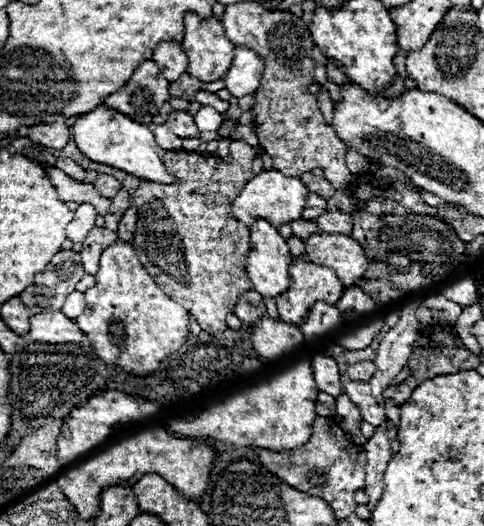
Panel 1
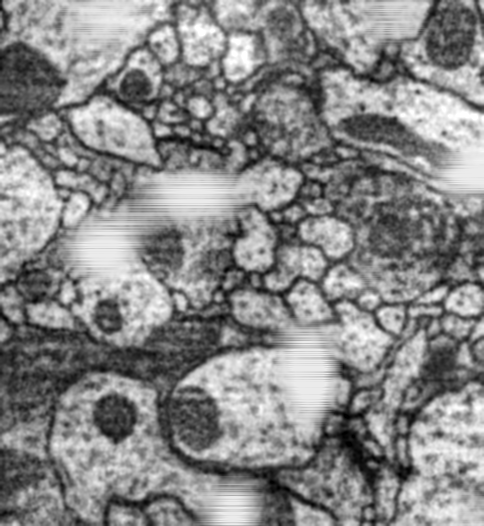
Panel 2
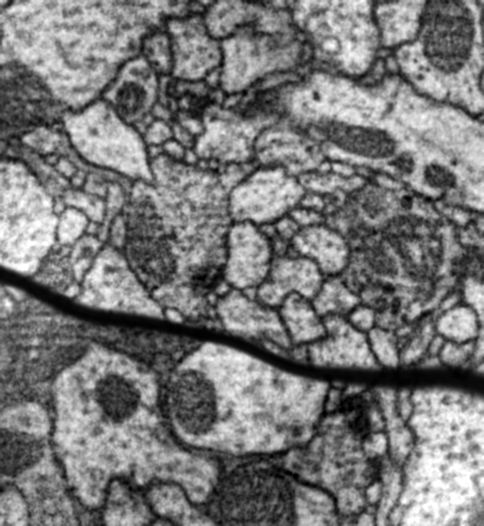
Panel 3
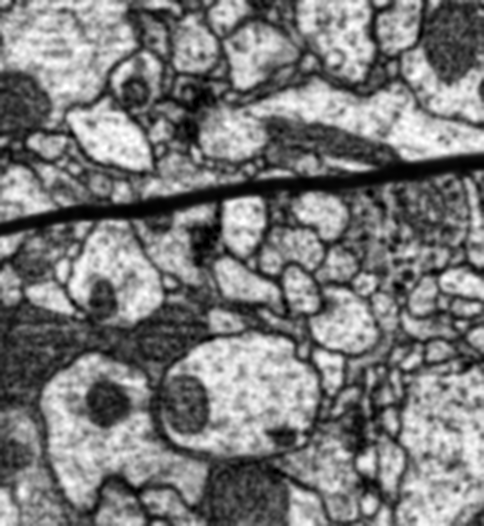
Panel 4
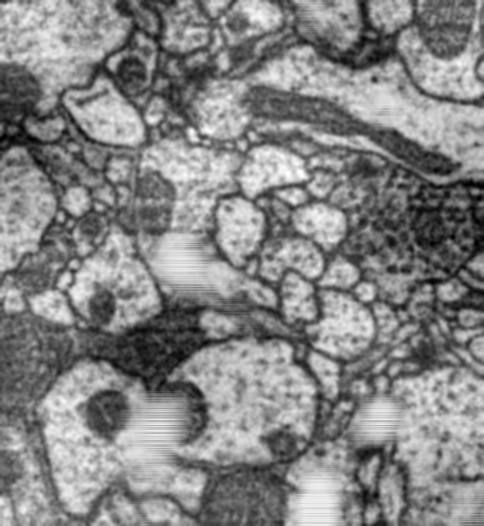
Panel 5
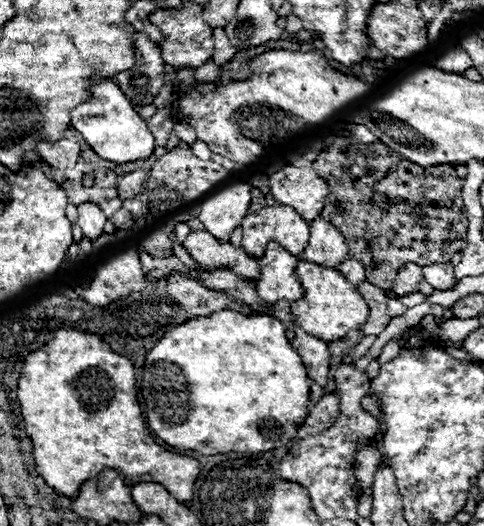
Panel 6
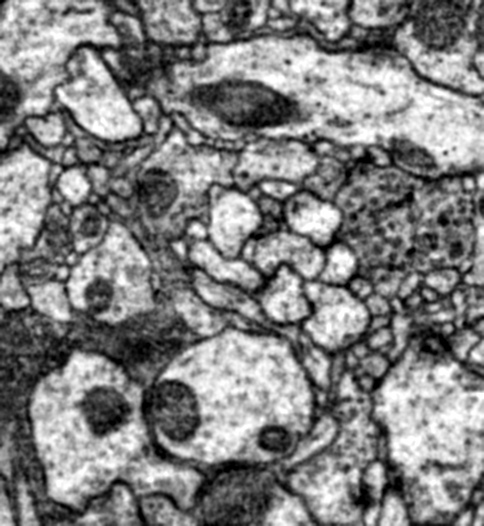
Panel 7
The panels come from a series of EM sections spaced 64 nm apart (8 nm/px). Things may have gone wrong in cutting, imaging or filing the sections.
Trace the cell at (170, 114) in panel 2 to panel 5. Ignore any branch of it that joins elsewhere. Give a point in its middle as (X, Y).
(158, 106)

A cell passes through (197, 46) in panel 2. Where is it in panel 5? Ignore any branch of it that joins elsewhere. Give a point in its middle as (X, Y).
(185, 29)

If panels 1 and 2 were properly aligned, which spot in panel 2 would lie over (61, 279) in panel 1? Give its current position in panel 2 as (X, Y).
(55, 268)

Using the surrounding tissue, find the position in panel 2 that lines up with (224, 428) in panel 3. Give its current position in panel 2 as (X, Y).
(221, 441)

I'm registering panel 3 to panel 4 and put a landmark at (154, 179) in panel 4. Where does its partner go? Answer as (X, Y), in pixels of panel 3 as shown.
(146, 179)

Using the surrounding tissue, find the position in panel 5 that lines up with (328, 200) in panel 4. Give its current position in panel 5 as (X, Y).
(331, 218)

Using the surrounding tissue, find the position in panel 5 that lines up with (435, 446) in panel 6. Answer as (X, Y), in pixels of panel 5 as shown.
(441, 456)

